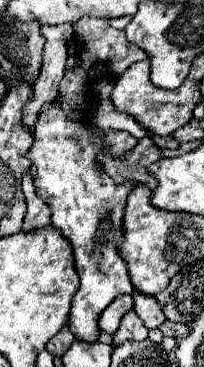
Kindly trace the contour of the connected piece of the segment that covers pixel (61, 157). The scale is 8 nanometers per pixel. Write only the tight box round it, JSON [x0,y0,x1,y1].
[28,19,146,341]

